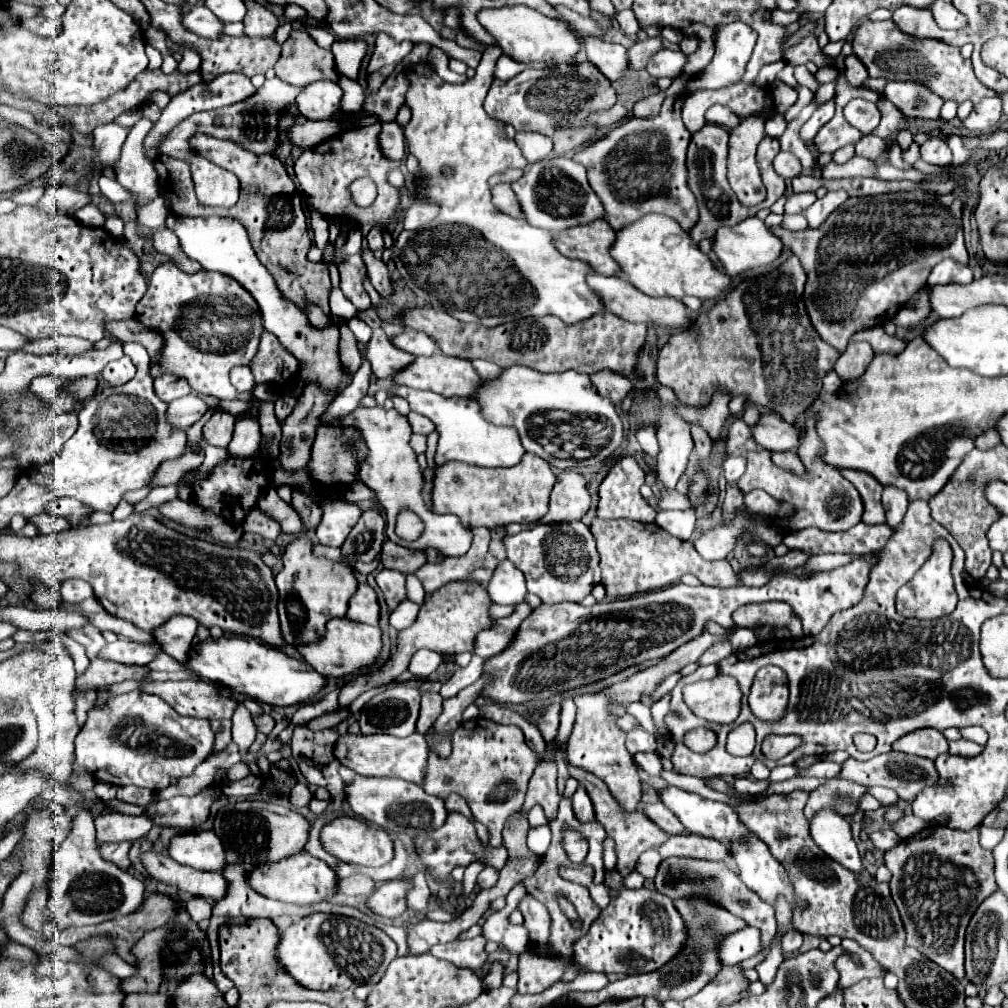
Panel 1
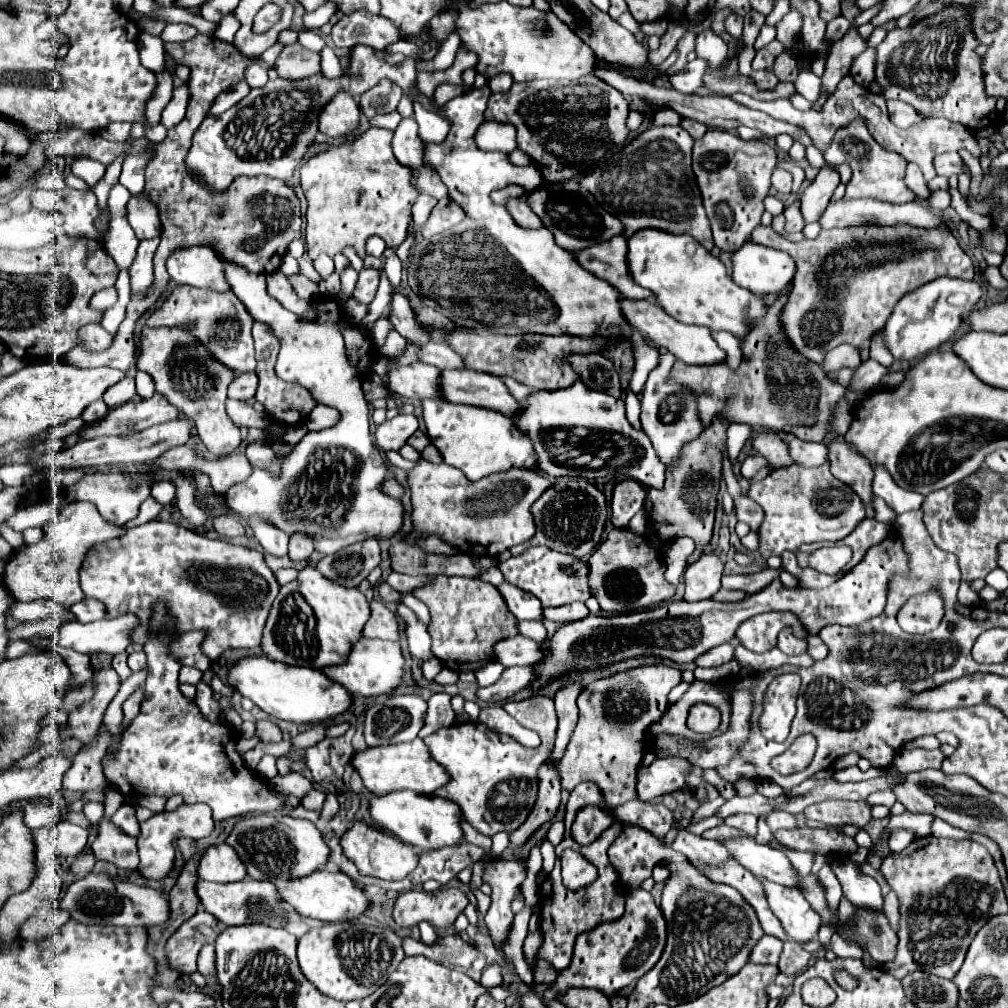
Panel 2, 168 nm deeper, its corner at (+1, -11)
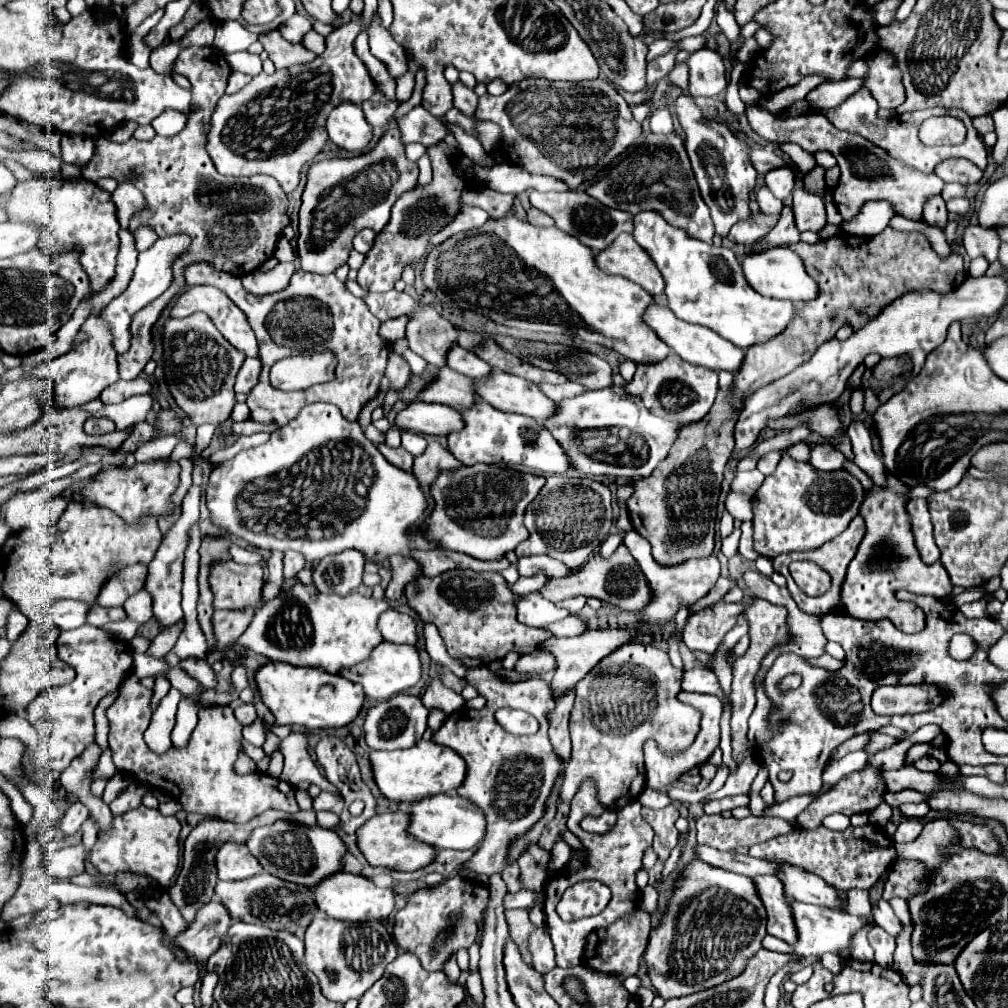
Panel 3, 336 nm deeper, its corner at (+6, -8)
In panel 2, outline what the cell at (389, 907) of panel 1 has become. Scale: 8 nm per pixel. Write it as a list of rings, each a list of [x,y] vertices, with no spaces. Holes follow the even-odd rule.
[[[408,890],[402,892],[392,908],[392,918],[398,926],[416,926],[418,922],[426,920],[432,926],[444,930],[454,920],[458,914],[466,908],[468,898],[456,890],[442,890],[438,894],[428,894],[424,890]]]

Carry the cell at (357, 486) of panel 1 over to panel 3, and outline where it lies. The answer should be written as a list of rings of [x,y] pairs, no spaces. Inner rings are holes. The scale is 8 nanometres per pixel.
[[[431,437],[425,453],[415,457],[413,473],[415,477],[419,477],[421,485],[429,485],[431,481],[439,477],[441,471],[451,471],[451,469],[461,469],[461,467],[463,463],[457,461],[451,453],[447,453],[447,449],[437,439]]]

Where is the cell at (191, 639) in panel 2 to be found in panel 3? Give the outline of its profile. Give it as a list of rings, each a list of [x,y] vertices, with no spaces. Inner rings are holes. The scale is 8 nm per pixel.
[[[243,607],[243,609],[217,609],[213,615],[213,625],[215,625],[215,635],[217,635],[217,649],[225,647],[229,641],[239,637],[247,629],[255,615],[253,607]]]

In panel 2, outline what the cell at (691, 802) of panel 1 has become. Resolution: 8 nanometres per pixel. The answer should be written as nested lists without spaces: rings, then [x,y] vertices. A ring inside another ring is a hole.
[[[720,838],[720,844],[724,844],[730,852],[730,856],[734,860],[738,860],[742,866],[746,866],[754,876],[790,886],[790,888],[798,888],[798,880],[796,880],[796,870],[792,868],[792,864],[788,862],[788,858],[766,846],[766,844],[758,844],[754,838]]]

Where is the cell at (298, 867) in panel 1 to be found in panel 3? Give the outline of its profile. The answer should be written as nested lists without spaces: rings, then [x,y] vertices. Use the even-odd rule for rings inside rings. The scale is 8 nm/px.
[[[335,873],[335,877],[327,877],[315,887],[315,901],[321,911],[325,911],[333,919],[341,921],[381,921],[391,917],[397,911],[397,893],[393,889],[381,889],[373,881],[363,875],[351,873]]]

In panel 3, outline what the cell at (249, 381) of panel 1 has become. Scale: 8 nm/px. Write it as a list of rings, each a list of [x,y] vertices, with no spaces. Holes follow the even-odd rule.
[[[253,357],[253,359],[245,359],[239,375],[237,375],[237,383],[235,383],[235,393],[249,393],[253,389],[253,385],[259,381],[259,373],[261,373],[261,359]]]

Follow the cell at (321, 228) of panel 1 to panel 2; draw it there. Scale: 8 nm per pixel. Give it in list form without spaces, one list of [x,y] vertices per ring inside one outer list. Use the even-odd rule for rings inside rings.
[[[320,254],[316,260],[314,260],[314,268],[326,278],[328,274],[332,274],[334,272],[334,262],[332,262],[332,258],[330,256],[324,256],[324,254]]]

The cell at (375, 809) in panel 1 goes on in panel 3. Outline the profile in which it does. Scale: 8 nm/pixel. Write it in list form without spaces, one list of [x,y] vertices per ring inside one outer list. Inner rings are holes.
[[[459,793],[439,795],[439,797],[425,797],[419,805],[411,805],[411,825],[409,833],[419,841],[433,845],[437,851],[441,849],[473,849],[485,839],[487,819],[485,813],[469,799],[461,797]]]

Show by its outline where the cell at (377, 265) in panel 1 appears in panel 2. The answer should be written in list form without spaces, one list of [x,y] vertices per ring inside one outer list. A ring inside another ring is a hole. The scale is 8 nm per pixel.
[[[392,292],[390,304],[388,304],[388,320],[394,324],[394,330],[400,332],[404,338],[408,338],[414,344],[426,344],[430,340],[428,336],[428,328],[422,326],[420,322],[416,322],[414,312],[410,302],[400,294],[400,292]]]

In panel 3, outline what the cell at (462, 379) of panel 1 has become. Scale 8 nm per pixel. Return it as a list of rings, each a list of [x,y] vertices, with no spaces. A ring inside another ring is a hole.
[[[493,373],[487,381],[475,379],[475,387],[483,401],[497,409],[527,415],[545,421],[557,413],[557,403],[551,401],[537,383],[509,373]]]

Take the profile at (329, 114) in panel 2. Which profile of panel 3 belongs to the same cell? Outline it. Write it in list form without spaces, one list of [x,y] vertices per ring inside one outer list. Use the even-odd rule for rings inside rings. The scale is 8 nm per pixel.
[[[341,103],[335,111],[331,111],[327,119],[327,133],[337,147],[353,153],[363,151],[373,137],[373,129],[363,119],[361,107],[351,103]]]

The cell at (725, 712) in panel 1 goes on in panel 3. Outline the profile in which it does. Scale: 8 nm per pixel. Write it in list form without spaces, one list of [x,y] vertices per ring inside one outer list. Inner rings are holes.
[[[639,643],[623,645],[615,653],[599,661],[599,665],[595,665],[595,669],[591,669],[591,673],[587,673],[587,677],[583,677],[583,681],[579,681],[579,685],[575,687],[577,697],[569,719],[573,747],[571,747],[571,759],[565,769],[563,785],[559,789],[559,799],[571,801],[579,791],[579,785],[585,779],[593,779],[597,785],[597,799],[607,809],[621,811],[625,805],[637,801],[645,789],[645,761],[643,761],[641,745],[647,739],[655,739],[659,749],[663,749],[663,753],[673,755],[685,751],[700,730],[701,713],[677,698],[681,693],[681,679],[683,679],[683,669],[675,669],[669,657],[661,649],[651,645],[639,645]]]

